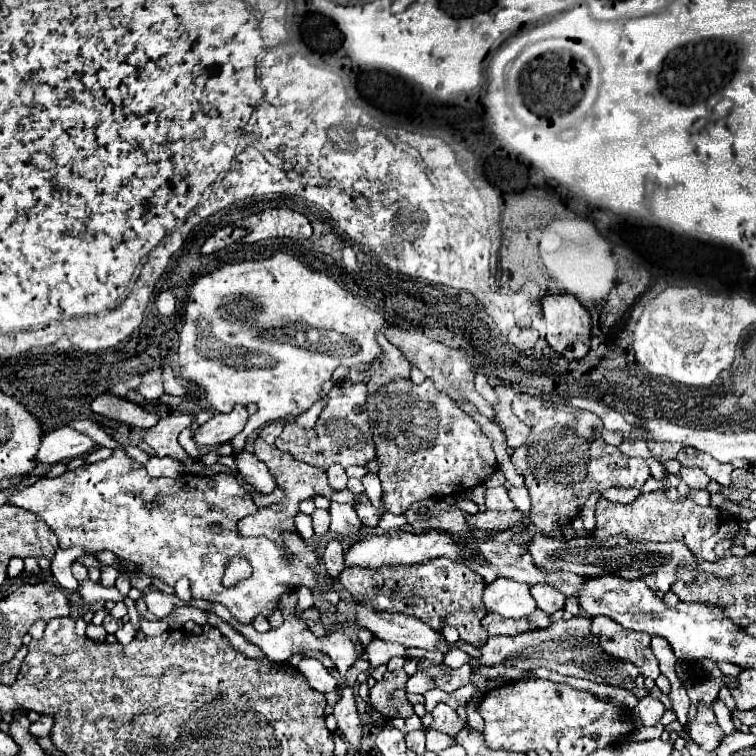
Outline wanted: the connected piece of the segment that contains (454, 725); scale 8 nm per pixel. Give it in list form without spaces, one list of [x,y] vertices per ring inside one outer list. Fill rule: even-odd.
[[[436,704],[432,710],[432,716],[434,716],[434,720],[432,720],[434,730],[456,736],[464,728],[464,722],[458,716],[458,712],[454,708],[450,708],[448,704]]]

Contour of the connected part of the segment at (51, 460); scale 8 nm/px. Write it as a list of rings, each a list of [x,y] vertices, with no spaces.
[[[62,426],[54,432],[48,432],[42,438],[40,452],[34,460],[38,462],[38,466],[42,466],[42,464],[48,466],[48,464],[58,464],[58,462],[68,462],[68,460],[72,460],[76,456],[84,456],[92,450],[94,450],[94,442],[88,436],[78,434],[70,426]]]

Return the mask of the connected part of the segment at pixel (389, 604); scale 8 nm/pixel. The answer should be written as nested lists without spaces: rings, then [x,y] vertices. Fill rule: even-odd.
[[[434,558],[416,566],[382,566],[378,570],[344,568],[340,582],[358,604],[368,604],[382,612],[400,612],[420,618],[434,630],[442,630],[446,624],[454,626],[460,638],[472,646],[478,646],[478,642],[488,638],[480,624],[482,616],[486,614],[480,596],[484,580],[462,564],[450,562],[448,558]]]

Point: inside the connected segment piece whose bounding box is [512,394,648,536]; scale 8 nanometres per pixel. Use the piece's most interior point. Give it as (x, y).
(565, 459)

